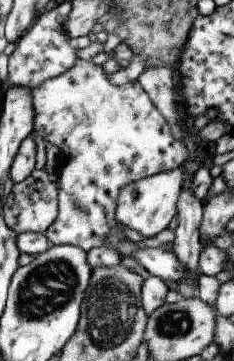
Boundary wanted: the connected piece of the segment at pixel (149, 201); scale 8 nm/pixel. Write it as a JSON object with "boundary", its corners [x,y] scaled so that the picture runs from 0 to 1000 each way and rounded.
{"boundary":[[[756,463],[530,510],[500,537],[487,576],[500,615],[526,632],[577,637],[615,659],[662,654],[671,643],[709,632],[722,609],[739,604],[752,587],[752,560],[791,496],[795,471]]]}

